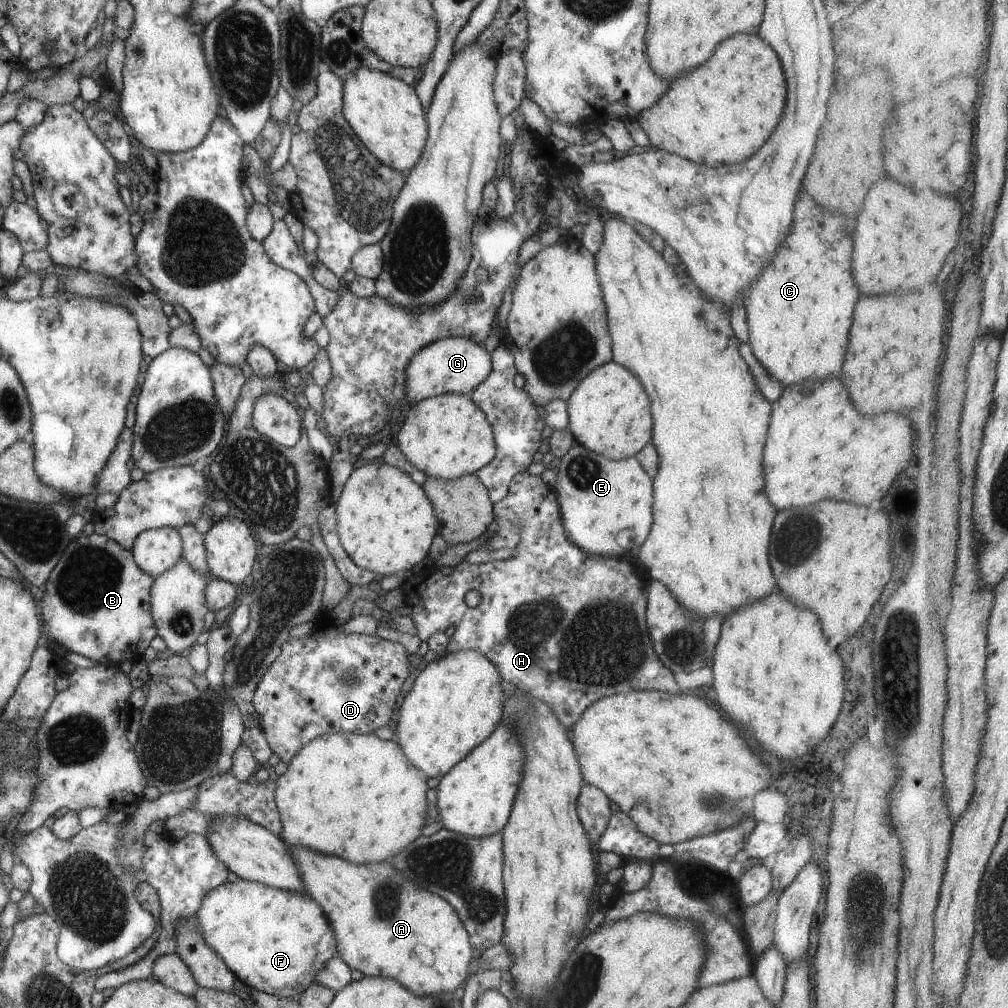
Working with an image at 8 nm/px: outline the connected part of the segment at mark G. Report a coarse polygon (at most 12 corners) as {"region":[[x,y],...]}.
{"region":[[445,337],[404,370],[405,402],[469,394],[491,370],[482,344]]}

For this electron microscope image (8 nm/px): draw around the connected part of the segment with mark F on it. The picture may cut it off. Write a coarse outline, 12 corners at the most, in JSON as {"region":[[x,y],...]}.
{"region":[[244,881],[195,912],[256,991],[292,997],[336,954],[309,895]]}

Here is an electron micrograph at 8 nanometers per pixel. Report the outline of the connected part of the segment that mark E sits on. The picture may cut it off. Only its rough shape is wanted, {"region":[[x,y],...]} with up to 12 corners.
{"region":[[577,441],[554,469],[567,538],[631,554],[652,523],[651,479]]}

